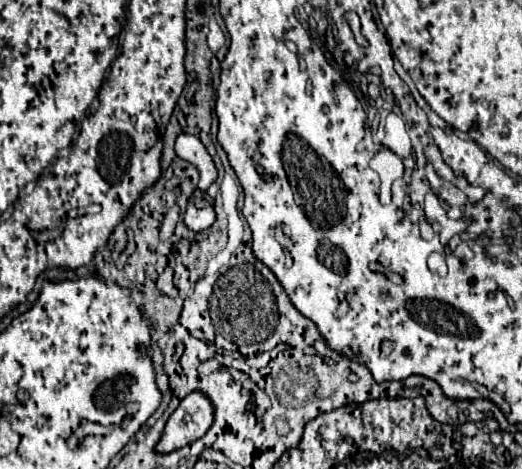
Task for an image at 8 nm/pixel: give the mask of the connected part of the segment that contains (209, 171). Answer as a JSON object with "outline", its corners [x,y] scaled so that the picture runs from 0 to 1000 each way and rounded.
{"outline":[[[347,286],[335,299],[335,324],[339,324],[343,337],[366,345],[381,362],[379,403],[372,407],[372,418],[383,416],[393,422],[387,409],[395,409],[416,384],[416,358],[412,358],[408,337],[400,333],[397,316],[389,311],[389,303],[377,290]]]}

